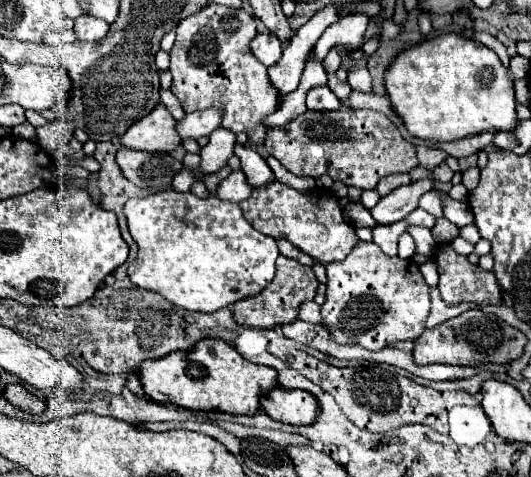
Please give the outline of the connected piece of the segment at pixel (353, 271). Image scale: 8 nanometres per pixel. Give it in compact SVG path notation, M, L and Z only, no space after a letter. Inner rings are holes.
M361 242L351 250L351 254L327 266L327 300L321 306L321 316L333 338L341 344L361 344L367 350L381 350L399 340L413 340L425 330L425 320L429 314L429 286L425 284L419 266L413 260L401 260L385 256L377 244Z

